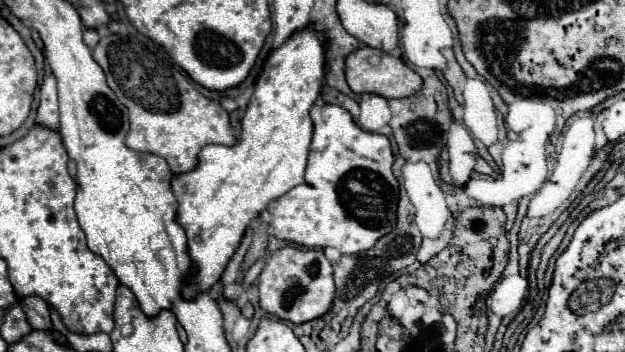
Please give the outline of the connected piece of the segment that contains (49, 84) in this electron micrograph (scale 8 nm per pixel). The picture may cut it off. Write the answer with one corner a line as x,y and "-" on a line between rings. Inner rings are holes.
47,74
41,84
41,104
37,110
37,124
49,128
59,126
59,108
57,108
57,80
53,74

